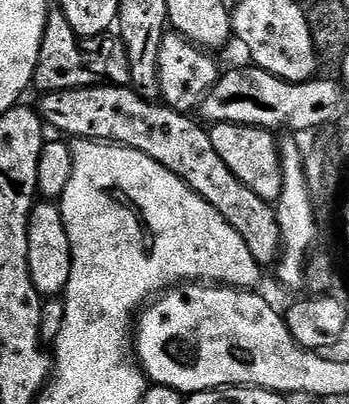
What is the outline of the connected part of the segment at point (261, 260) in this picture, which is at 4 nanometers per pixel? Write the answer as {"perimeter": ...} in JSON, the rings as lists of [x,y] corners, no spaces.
{"perimeter":[[[96,82],[89,88],[74,88],[49,92],[37,104],[43,123],[48,129],[56,128],[56,133],[75,140],[98,140],[100,144],[121,144],[124,148],[136,148],[141,154],[161,162],[170,168],[193,191],[205,198],[249,246],[249,254],[261,266],[274,265],[283,251],[283,235],[279,225],[279,213],[272,201],[263,200],[229,166],[225,166],[217,146],[213,146],[210,131],[194,115],[168,108],[162,102],[147,100],[134,87],[119,88],[118,83]]]}

